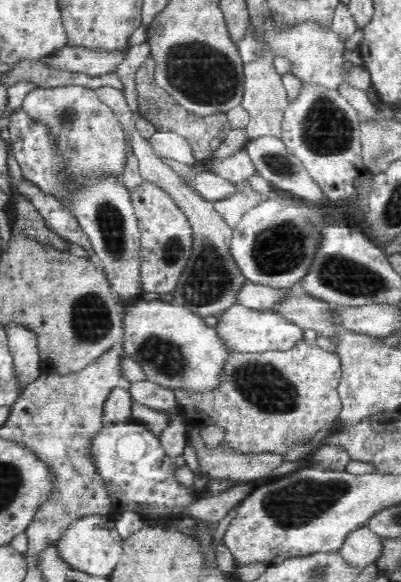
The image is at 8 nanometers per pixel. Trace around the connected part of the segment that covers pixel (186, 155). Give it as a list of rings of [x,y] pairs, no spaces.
[[[157,130],[149,139],[153,150],[161,157],[174,159],[189,167],[199,167],[201,163],[196,160],[195,152],[188,141],[168,130]]]

